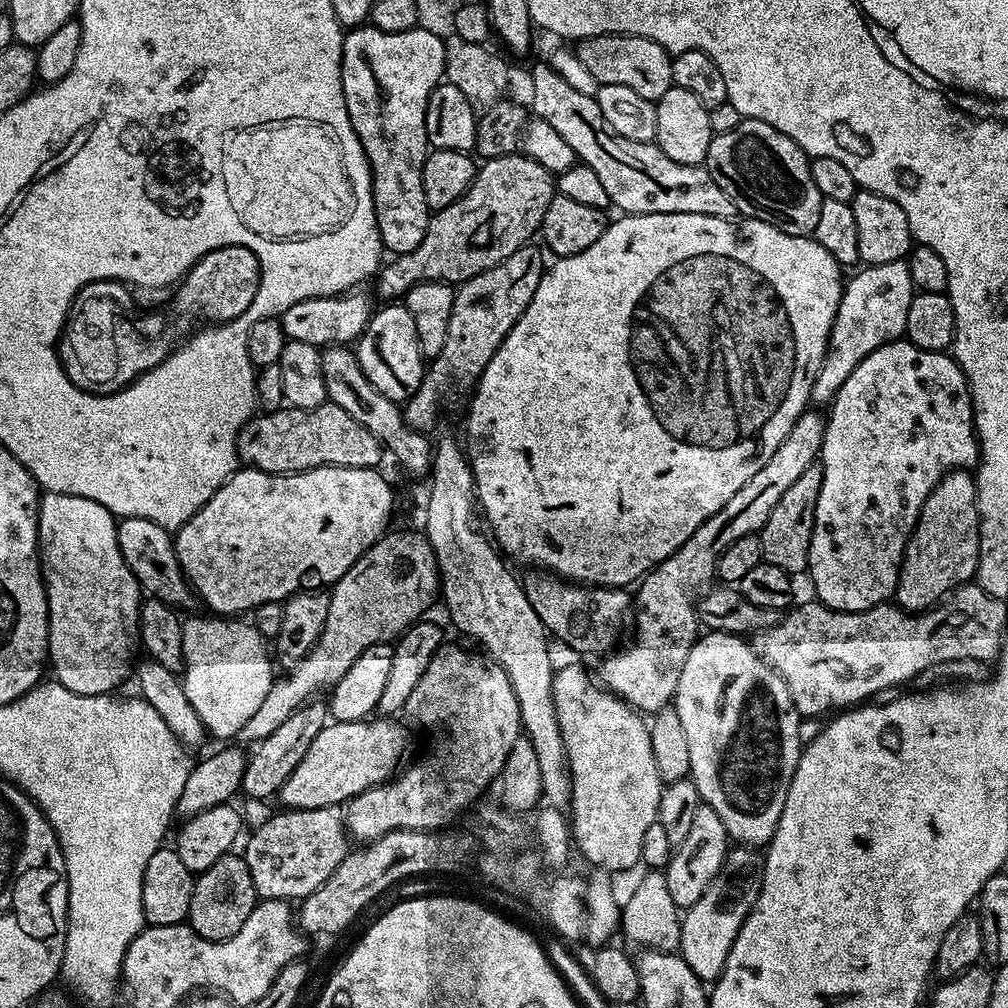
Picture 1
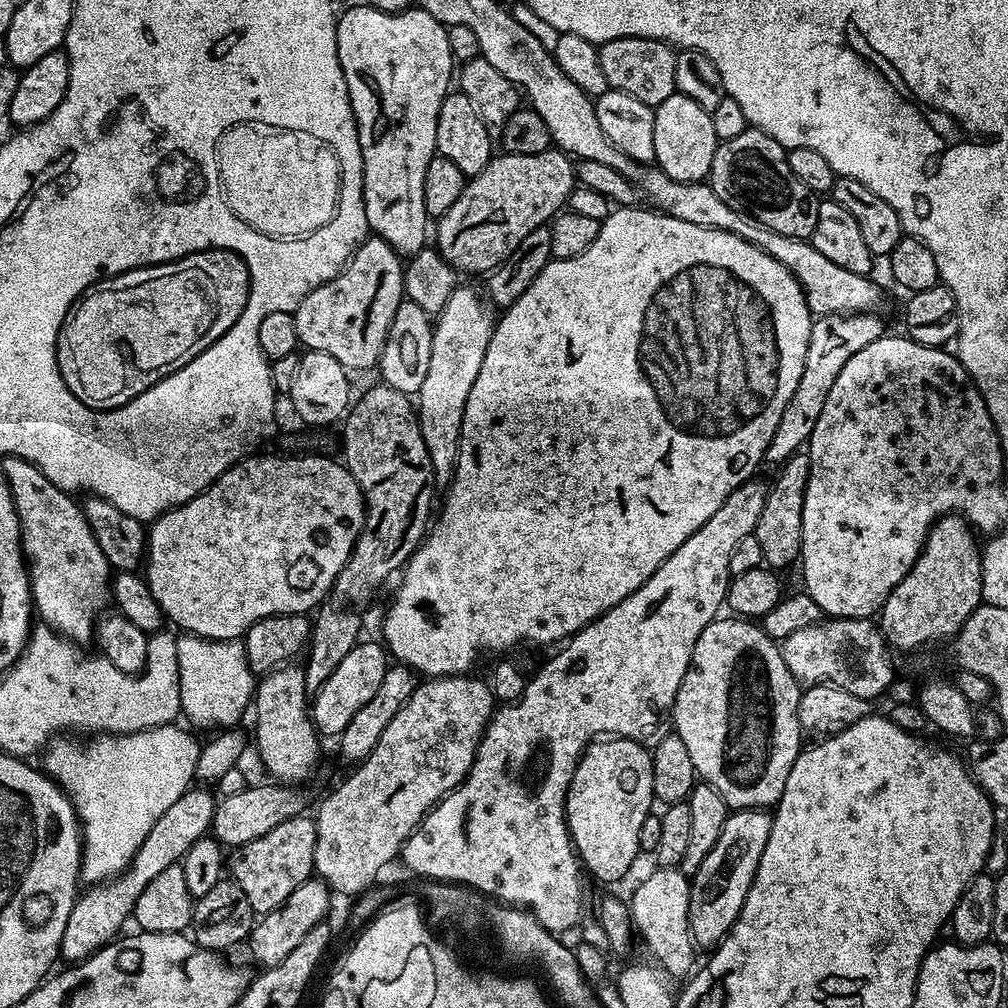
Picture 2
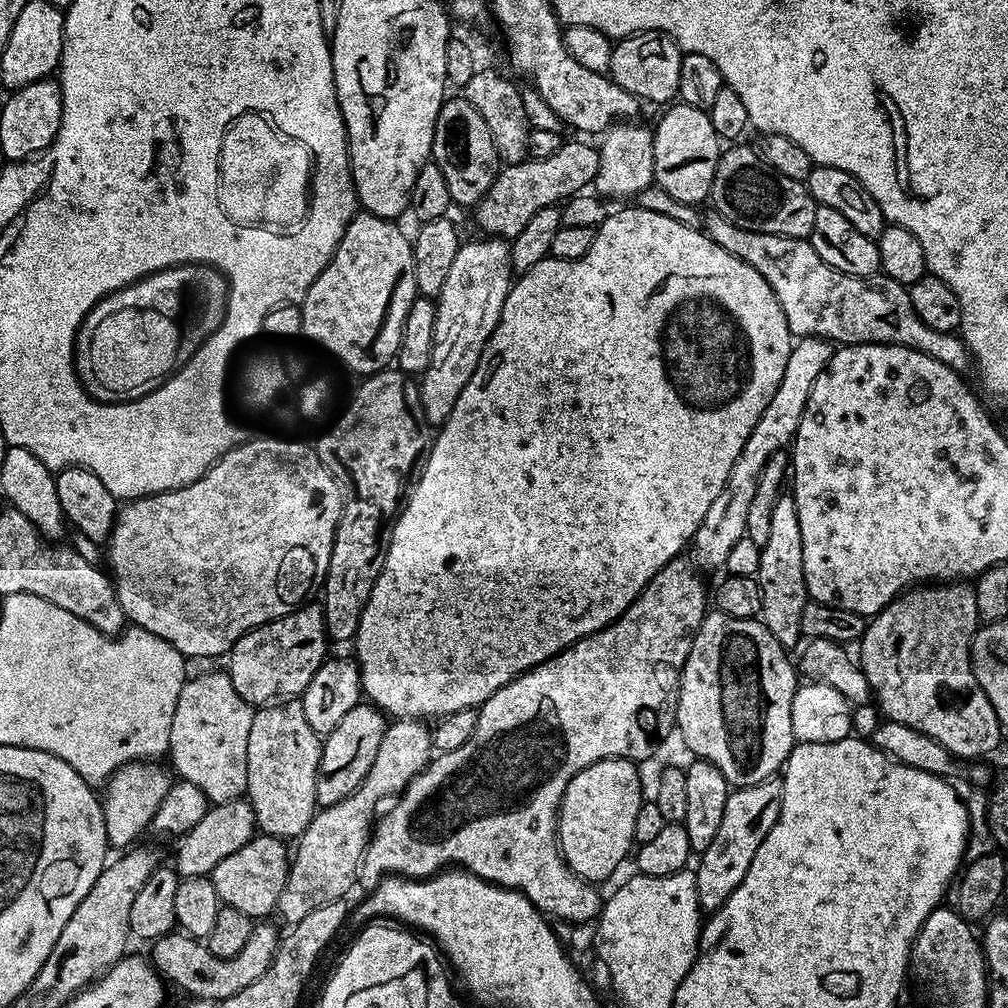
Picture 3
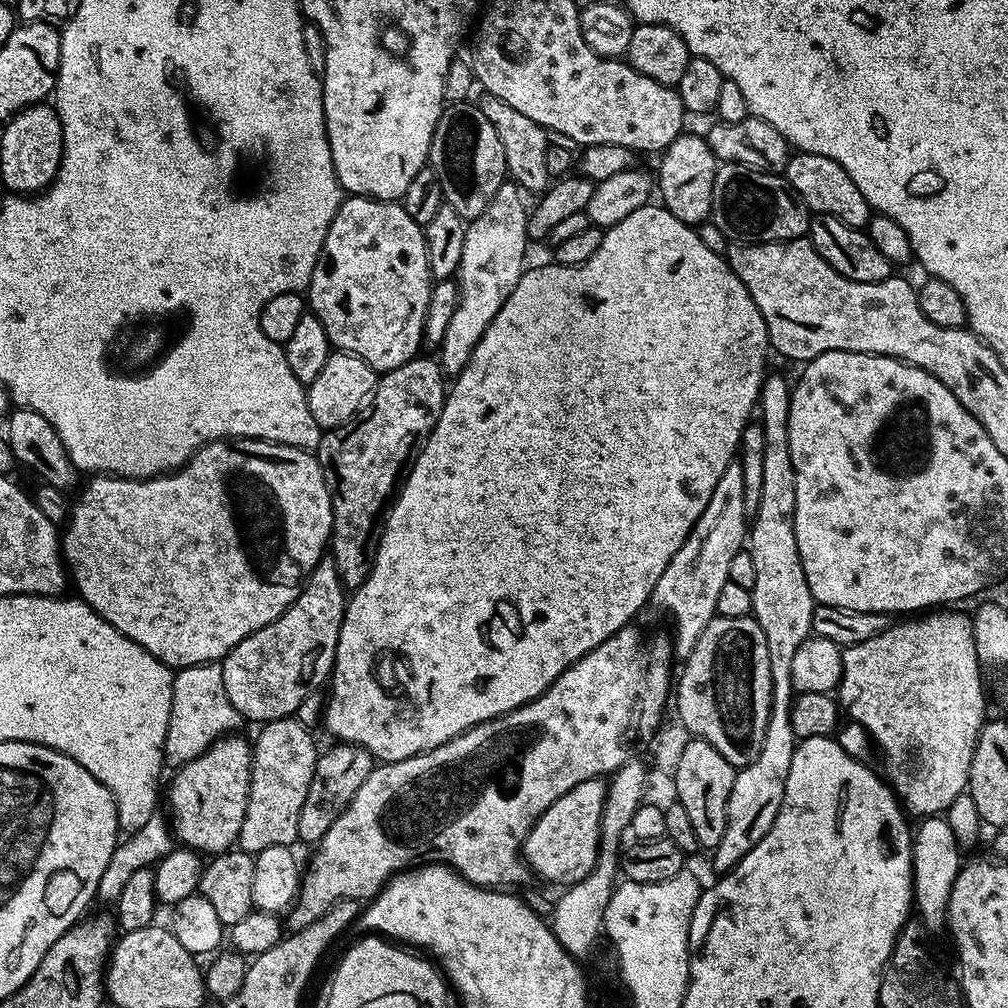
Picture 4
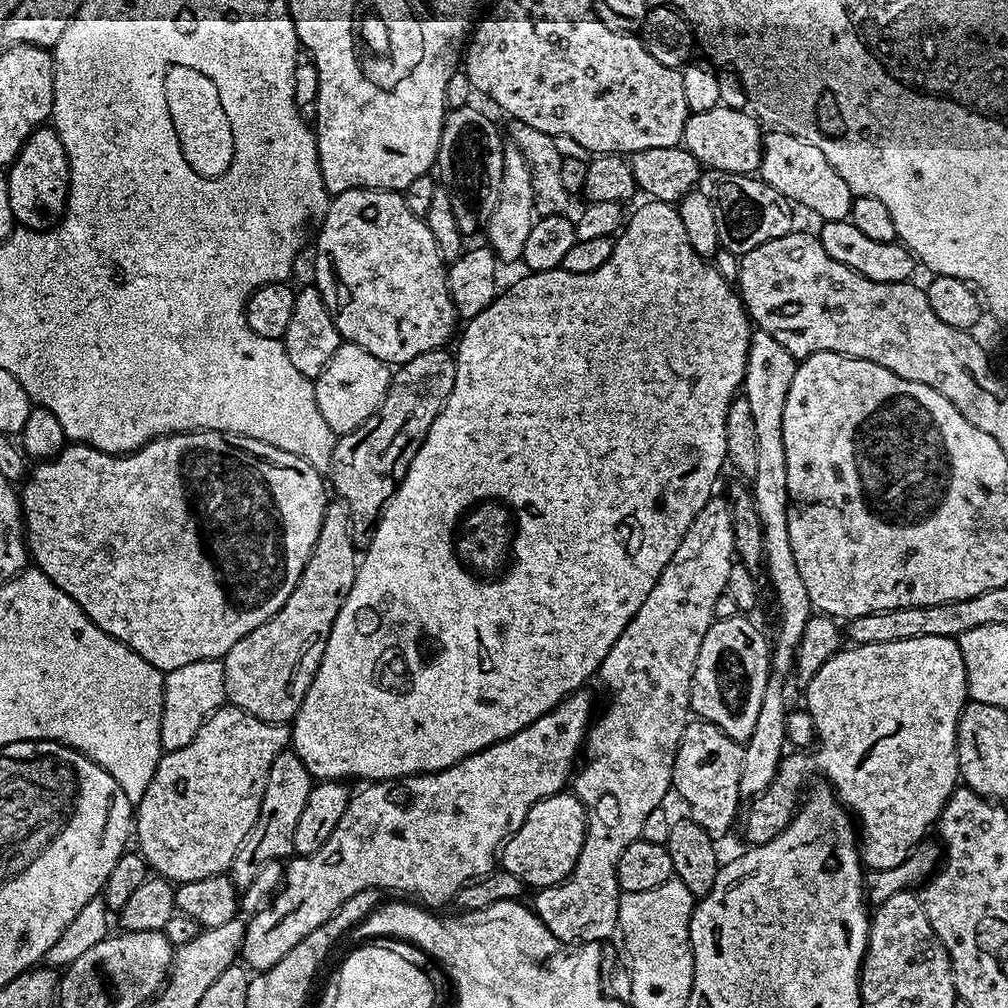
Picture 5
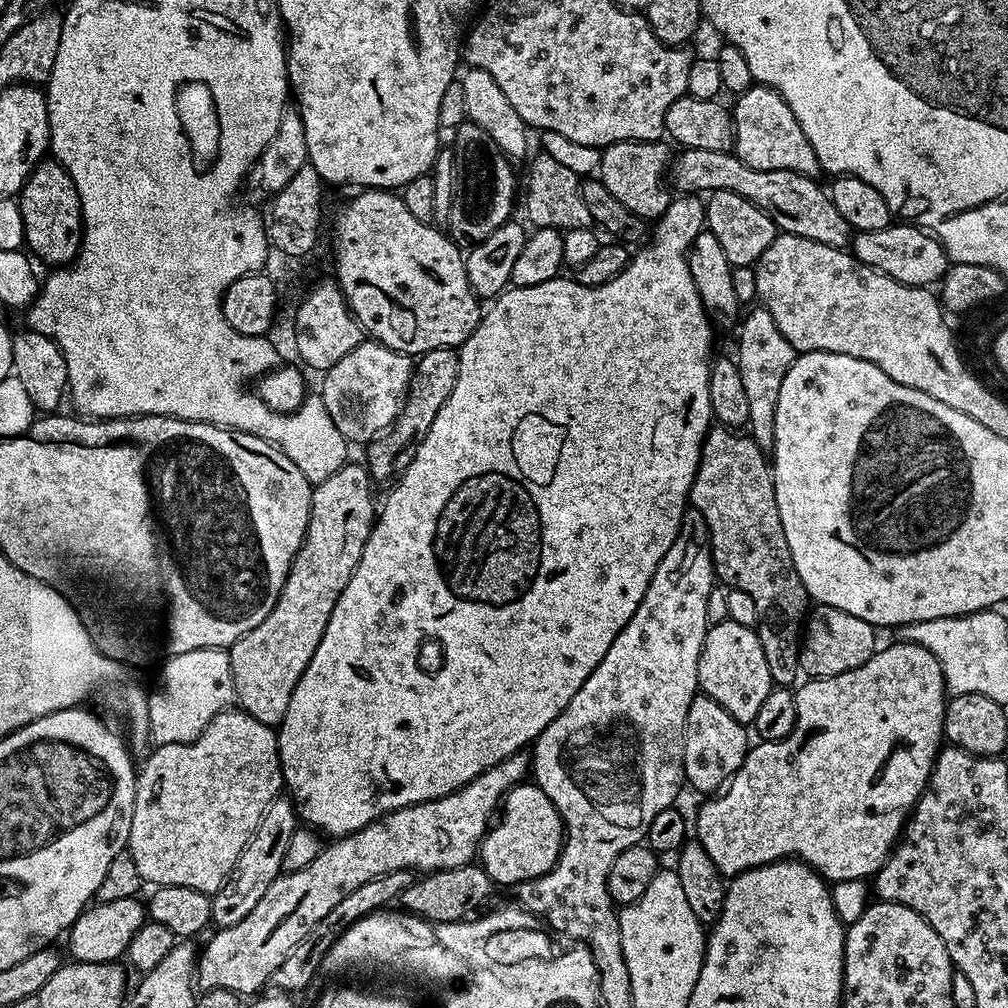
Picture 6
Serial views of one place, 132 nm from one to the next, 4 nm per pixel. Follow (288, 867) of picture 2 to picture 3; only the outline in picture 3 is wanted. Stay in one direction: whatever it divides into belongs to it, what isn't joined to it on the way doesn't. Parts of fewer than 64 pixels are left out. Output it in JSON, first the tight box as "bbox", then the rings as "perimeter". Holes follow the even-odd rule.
{"bbox":[210,834,290,918],"perimeter":[[[256,834],[250,842],[246,842],[246,846],[242,846],[242,850],[226,854],[226,858],[214,866],[210,879],[223,907],[233,908],[253,918],[264,918],[268,911],[271,913],[275,909],[282,886],[286,886],[289,863],[290,848],[285,841],[276,836]]]}

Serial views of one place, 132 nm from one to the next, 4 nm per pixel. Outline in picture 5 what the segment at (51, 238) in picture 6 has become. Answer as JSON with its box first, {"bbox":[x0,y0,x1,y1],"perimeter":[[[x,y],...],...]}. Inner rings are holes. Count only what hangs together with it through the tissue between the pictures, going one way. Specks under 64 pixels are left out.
{"bbox":[7,126,68,232],"perimeter":[[[41,126],[26,138],[26,144],[13,164],[7,165],[8,189],[10,190],[10,210],[12,219],[19,227],[29,228],[32,232],[46,232],[56,227],[68,206],[68,155],[62,146],[62,138],[51,126]]]}

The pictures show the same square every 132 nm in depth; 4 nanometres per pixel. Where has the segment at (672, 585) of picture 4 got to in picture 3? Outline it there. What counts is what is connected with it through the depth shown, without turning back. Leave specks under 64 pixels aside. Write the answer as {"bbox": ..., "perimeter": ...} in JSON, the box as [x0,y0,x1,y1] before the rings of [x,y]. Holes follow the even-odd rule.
{"bbox":[690,336,833,569],"perimeter":[[[802,336],[793,343],[790,358],[786,358],[786,374],[782,374],[782,382],[778,382],[778,390],[774,390],[770,406],[762,410],[762,418],[758,418],[754,430],[750,430],[750,438],[746,438],[746,446],[742,446],[742,454],[738,454],[738,459],[726,478],[726,486],[722,486],[722,494],[714,498],[710,510],[706,510],[706,518],[702,518],[702,526],[698,526],[690,541],[690,553],[692,552],[693,556],[691,559],[701,569],[723,569],[734,542],[745,536],[746,513],[750,510],[754,490],[758,490],[762,466],[766,466],[766,462],[770,462],[774,454],[785,451],[795,440],[798,422],[802,422],[802,410],[806,410],[810,390],[818,374],[826,370],[833,351],[833,345],[821,336]]]}

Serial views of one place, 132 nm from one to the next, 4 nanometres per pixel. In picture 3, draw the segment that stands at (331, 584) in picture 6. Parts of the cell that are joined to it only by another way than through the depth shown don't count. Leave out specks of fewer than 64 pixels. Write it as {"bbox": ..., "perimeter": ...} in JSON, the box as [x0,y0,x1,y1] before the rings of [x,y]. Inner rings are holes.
{"bbox":[226,603,330,706],"perimeter":[[[305,603],[282,618],[271,620],[250,630],[245,636],[238,638],[238,642],[234,642],[234,646],[226,654],[226,661],[228,660],[226,671],[230,682],[234,682],[234,690],[238,690],[238,694],[242,694],[242,698],[247,704],[267,706],[281,698],[300,698],[310,685],[314,674],[324,664],[329,655],[328,647],[330,647],[324,621],[324,609],[319,603],[312,603]]]}

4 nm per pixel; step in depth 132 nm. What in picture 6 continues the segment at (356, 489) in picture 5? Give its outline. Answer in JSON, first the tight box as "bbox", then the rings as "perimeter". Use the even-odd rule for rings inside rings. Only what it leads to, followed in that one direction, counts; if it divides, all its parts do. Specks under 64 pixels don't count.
{"bbox":[366,348,459,481],"perimeter":[[[435,348],[424,353],[415,361],[412,369],[412,377],[408,383],[406,399],[396,415],[396,421],[392,427],[380,433],[375,440],[367,445],[368,460],[366,467],[368,475],[373,481],[388,480],[399,477],[405,472],[430,426],[434,426],[434,418],[438,418],[438,410],[450,398],[450,390],[454,390],[454,382],[458,382],[459,351],[455,348]]]}

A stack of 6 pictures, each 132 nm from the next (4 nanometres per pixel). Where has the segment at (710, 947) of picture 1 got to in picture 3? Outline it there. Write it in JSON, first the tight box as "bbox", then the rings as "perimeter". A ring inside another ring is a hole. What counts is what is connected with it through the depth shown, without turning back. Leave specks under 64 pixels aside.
{"bbox":[694,778,783,914],"perimeter":[[[773,778],[729,791],[718,834],[714,834],[714,842],[699,853],[700,865],[694,868],[698,902],[705,913],[711,914],[723,906],[726,898],[738,890],[742,878],[746,878],[746,870],[750,870],[750,862],[754,862],[754,854],[758,854],[758,846],[762,846],[766,834],[770,834],[770,830],[774,830],[774,822],[778,822],[783,789],[783,779]]]}

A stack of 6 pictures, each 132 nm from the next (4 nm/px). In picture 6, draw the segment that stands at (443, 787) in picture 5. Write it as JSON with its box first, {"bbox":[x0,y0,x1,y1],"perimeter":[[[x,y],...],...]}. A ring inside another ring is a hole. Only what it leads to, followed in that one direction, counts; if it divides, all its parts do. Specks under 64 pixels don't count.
{"bbox":[196,755,529,994],"perimeter":[[[527,755],[506,758],[478,774],[478,778],[457,792],[387,812],[362,830],[333,839],[329,848],[328,845],[321,847],[318,858],[314,858],[310,866],[281,872],[277,880],[270,882],[270,890],[262,894],[258,906],[254,906],[242,922],[213,931],[196,962],[197,985],[204,990],[221,988],[237,994],[259,993],[263,989],[260,987],[271,981],[274,970],[286,962],[286,954],[290,954],[310,930],[325,923],[335,913],[338,902],[342,902],[350,890],[358,890],[362,882],[370,882],[394,870],[427,874],[473,863],[504,795],[529,772]]]}

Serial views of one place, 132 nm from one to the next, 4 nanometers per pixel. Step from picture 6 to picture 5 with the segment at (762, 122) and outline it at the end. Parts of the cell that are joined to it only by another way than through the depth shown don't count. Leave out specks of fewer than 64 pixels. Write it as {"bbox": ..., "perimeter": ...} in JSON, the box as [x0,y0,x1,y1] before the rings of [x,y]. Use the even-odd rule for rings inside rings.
{"bbox":[758,130,853,220],"perimeter":[[[772,130],[764,137],[762,162],[758,173],[761,180],[765,180],[778,194],[782,194],[793,205],[805,208],[808,212],[820,216],[825,220],[846,220],[852,214],[853,194],[850,186],[846,186],[846,178],[830,166],[826,154],[818,150],[810,142],[798,138],[794,134],[783,130]]]}

